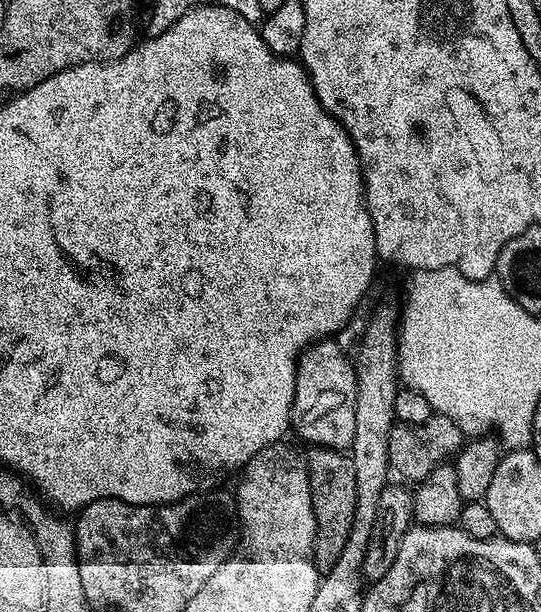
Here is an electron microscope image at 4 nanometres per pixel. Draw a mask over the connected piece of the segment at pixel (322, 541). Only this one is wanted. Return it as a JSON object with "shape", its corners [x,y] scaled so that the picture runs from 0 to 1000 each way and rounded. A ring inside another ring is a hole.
{"shape":[[[586,729],[564,740],[566,773],[573,778],[573,806],[577,833],[584,840],[584,879],[577,910],[590,930],[610,930],[628,912],[643,873],[651,873],[651,853],[658,840],[658,761],[638,737],[621,732],[590,732]]]}

